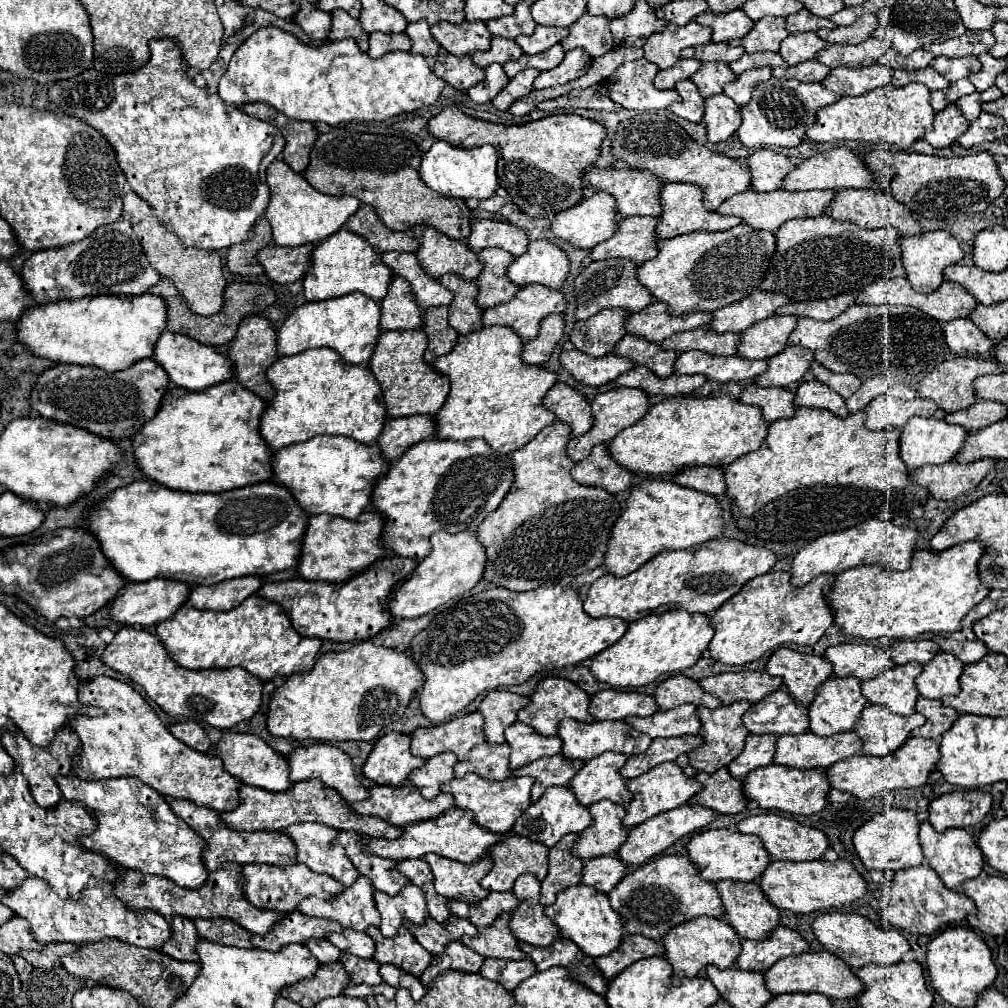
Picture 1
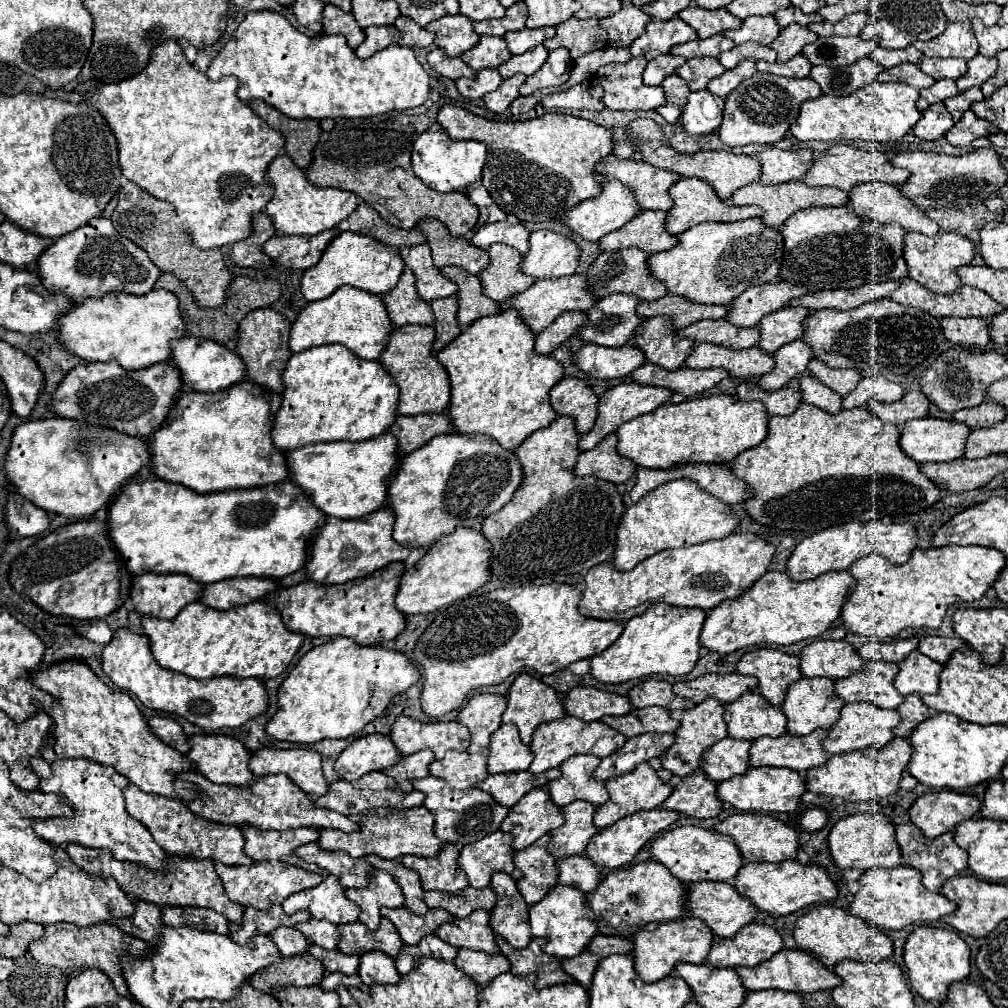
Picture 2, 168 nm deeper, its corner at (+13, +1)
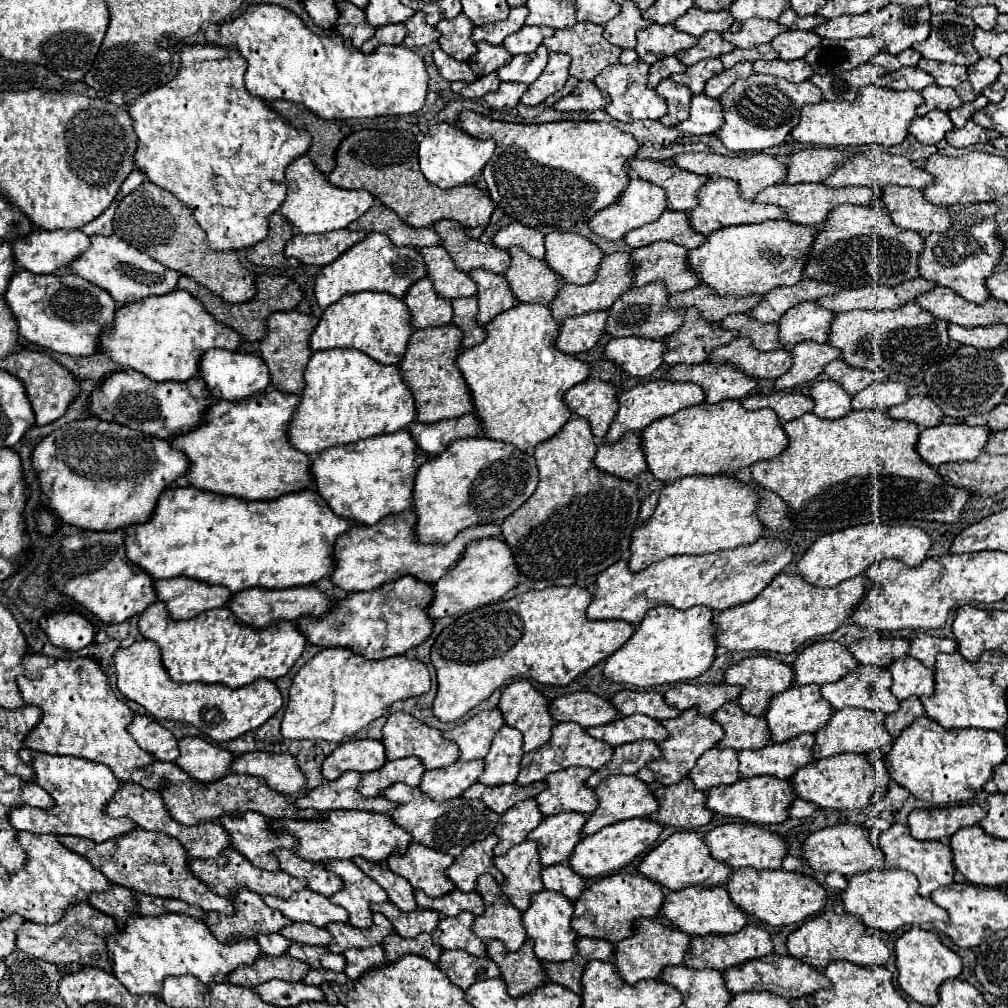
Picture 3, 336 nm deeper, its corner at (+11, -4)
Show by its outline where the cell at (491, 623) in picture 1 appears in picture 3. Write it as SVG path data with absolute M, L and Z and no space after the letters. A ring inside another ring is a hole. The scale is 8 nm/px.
M577 585L547 587L457 617L431 647L431 663L439 683L433 703L435 717L439 721L461 719L511 677L529 675L529 679L545 685L567 685L579 673L613 655L633 635L635 627L625 621L589 621L585 617L589 603L591 593Z

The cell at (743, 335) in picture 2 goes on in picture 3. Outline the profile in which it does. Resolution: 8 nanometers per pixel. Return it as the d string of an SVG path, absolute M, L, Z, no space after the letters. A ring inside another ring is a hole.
M731 315L719 323L727 331L737 331L739 337L745 337L759 351L773 351L779 347L777 343L777 323L759 323L749 319L749 315Z

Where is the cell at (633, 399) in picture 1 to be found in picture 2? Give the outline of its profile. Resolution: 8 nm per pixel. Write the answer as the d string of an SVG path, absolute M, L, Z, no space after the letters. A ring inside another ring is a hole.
M629 382L629 384L619 384L611 390L607 390L601 400L599 400L599 416L597 416L597 422L595 426L581 436L579 440L579 450L585 452L585 450L591 450L595 448L607 434L615 432L621 424L637 418L639 414L647 414L647 412L653 412L655 408L659 408L661 404L669 402L673 396L673 390L667 390L667 388L661 388L661 386L647 386L647 384L637 384L637 382Z

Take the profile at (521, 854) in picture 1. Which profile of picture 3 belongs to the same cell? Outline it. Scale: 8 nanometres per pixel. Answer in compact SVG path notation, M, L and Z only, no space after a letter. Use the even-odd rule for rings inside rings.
M489 835L485 841L479 841L475 845L469 845L445 871L447 877L461 889L461 891L473 891L477 877L483 873L493 875L499 883L505 881L505 875L495 867L493 863L493 847L497 845L499 837Z

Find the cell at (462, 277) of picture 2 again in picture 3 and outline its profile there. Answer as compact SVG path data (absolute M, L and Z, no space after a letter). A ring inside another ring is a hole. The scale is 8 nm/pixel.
M475 269L469 273L469 277L477 283L477 301L479 301L477 323L479 325L489 323L495 315L511 309L517 303L503 275L495 275L485 269Z

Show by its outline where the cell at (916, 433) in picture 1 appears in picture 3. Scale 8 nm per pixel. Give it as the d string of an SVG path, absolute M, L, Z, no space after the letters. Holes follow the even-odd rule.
M935 425L921 431L917 441L919 457L937 467L951 461L973 461L983 451L989 429L961 425Z

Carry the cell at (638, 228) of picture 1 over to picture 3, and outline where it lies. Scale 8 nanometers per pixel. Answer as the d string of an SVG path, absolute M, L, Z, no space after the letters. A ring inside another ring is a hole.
M665 211L657 221L629 231L623 237L623 241L631 249L645 247L645 245L655 243L655 241L673 241L685 249L695 249L695 247L703 245L705 237L691 231L691 227L687 225L687 213Z

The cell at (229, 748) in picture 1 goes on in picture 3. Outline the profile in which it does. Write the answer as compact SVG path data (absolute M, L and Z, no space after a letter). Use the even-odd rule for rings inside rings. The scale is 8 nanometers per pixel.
M185 737L179 741L179 759L177 765L201 783L213 783L231 771L233 753L211 745L199 737Z

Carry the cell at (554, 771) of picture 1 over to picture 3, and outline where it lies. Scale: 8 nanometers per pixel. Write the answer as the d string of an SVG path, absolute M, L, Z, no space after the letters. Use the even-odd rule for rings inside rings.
M545 781L527 785L527 787L517 785L517 783L501 785L501 787L489 787L489 785L483 785L483 783L475 783L471 789L467 789L467 791L463 793L463 797L465 797L465 799L485 801L485 805L487 805L489 809L493 809L495 813L503 815L503 813L505 813L507 809L511 809L517 801L537 797L543 789L545 789Z

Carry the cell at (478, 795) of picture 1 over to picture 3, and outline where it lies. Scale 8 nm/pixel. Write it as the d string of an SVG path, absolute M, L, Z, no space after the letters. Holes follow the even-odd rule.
M403 783L391 785L391 789L385 789L383 797L399 803L399 807L391 813L391 817L399 827L403 827L407 833L413 835L415 843L427 845L431 849L439 849L453 857L459 857L469 845L489 837L495 831L495 825L499 821L499 815L487 809L483 801L467 801L463 797L433 801L419 787L409 787Z

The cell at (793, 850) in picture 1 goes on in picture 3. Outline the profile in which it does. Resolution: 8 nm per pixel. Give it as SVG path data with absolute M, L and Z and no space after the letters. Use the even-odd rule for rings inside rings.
M725 823L715 827L705 835L705 843L719 861L725 861L733 869L753 867L753 869L781 869L781 863L787 855L787 843L779 833L773 833L765 827L757 827L753 823Z

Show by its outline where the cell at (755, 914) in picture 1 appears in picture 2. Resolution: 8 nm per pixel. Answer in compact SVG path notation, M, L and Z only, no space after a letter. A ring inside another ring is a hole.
M693 882L687 888L687 902L683 902L691 916L701 918L715 936L731 938L739 928L755 920L755 906L739 896L729 882Z

